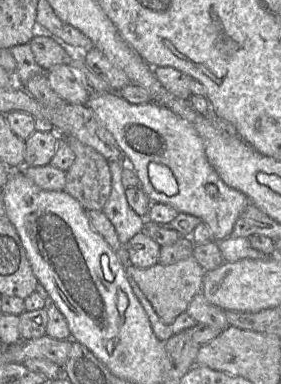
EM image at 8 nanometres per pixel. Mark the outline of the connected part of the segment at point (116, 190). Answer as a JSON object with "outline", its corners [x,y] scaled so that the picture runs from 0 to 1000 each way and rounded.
{"outline":[[[431,414],[391,419],[395,500],[363,542],[363,552],[402,583],[431,635],[448,635],[473,615],[505,604],[527,570],[495,563],[459,534],[434,479],[434,448],[452,432],[452,419]]]}

